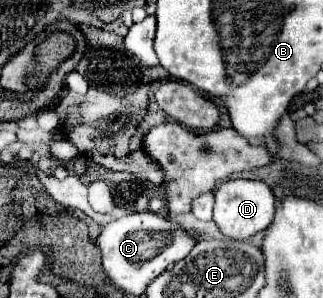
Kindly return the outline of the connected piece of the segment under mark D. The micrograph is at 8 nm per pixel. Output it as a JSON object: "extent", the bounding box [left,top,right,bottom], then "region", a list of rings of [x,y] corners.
{"extent":[214,179,276,239],"region":[[[230,179],[230,181],[224,181],[214,191],[214,195],[216,195],[214,223],[222,231],[222,235],[228,237],[228,239],[248,239],[248,237],[264,231],[270,225],[272,217],[274,217],[274,207],[276,207],[274,193],[262,181]]]}

